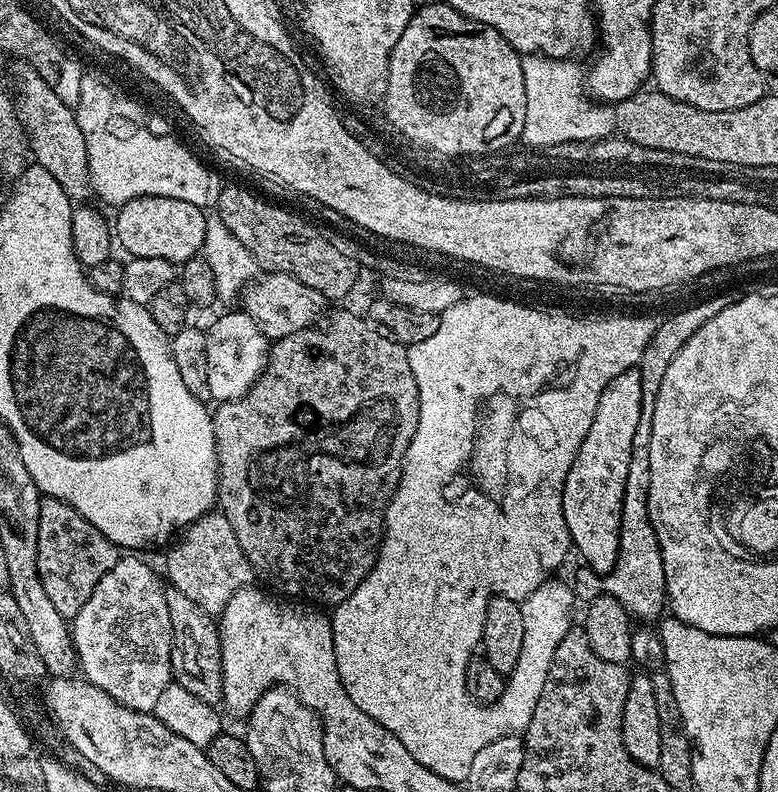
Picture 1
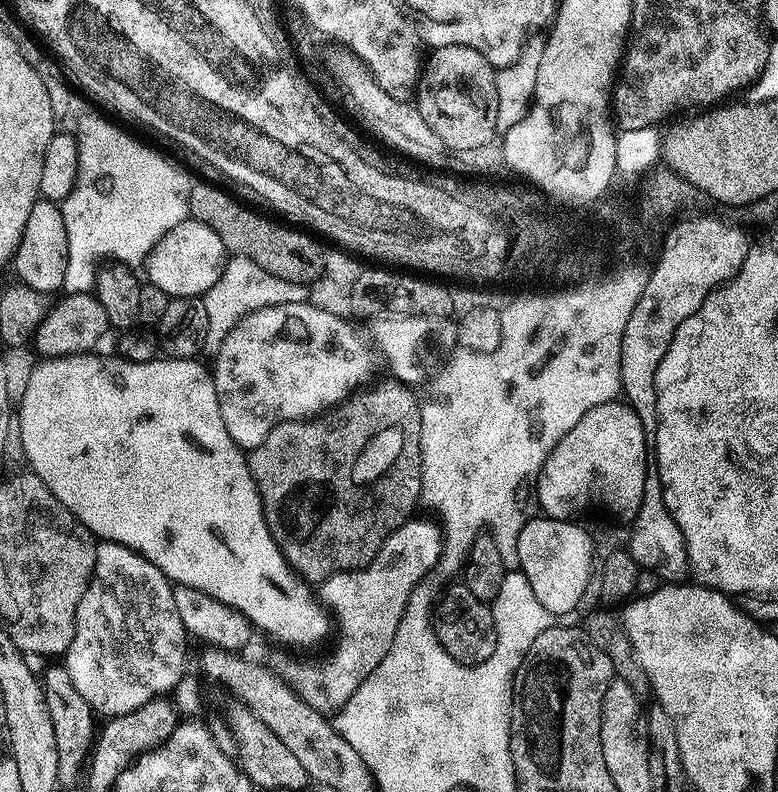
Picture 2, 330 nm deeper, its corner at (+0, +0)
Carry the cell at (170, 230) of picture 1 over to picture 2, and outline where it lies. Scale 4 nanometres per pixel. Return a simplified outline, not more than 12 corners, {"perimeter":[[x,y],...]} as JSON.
{"perimeter":[[191,218],[148,254],[147,283],[203,297],[224,269],[222,238]]}

